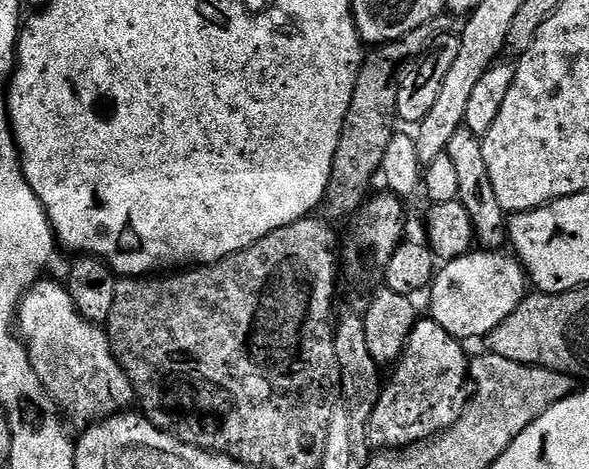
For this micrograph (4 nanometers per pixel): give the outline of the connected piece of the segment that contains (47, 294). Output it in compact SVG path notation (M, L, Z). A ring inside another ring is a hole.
M43 277L26 292L18 306L16 331L26 345L36 377L58 404L63 416L89 425L129 408L136 396L110 348L109 335L97 322L78 312L69 290L58 283Z

